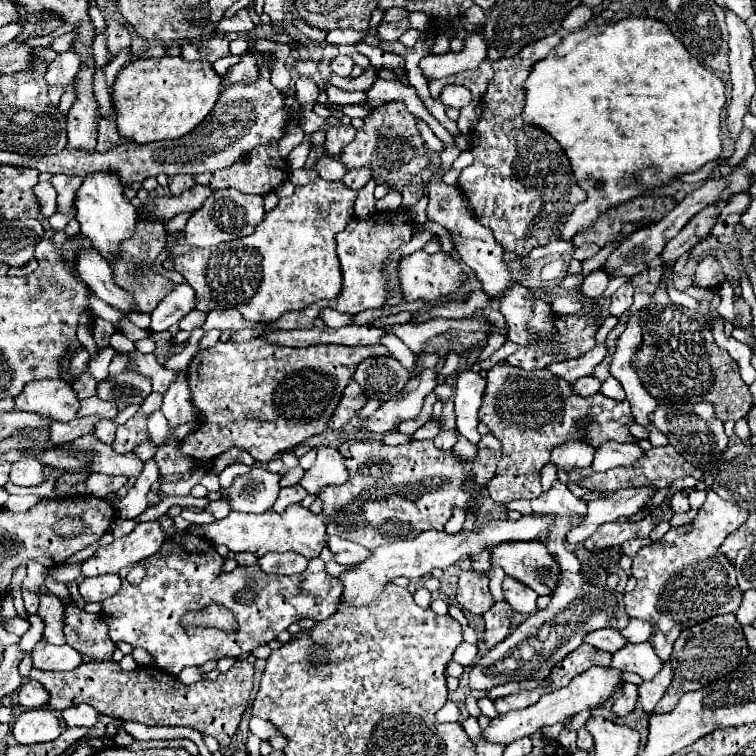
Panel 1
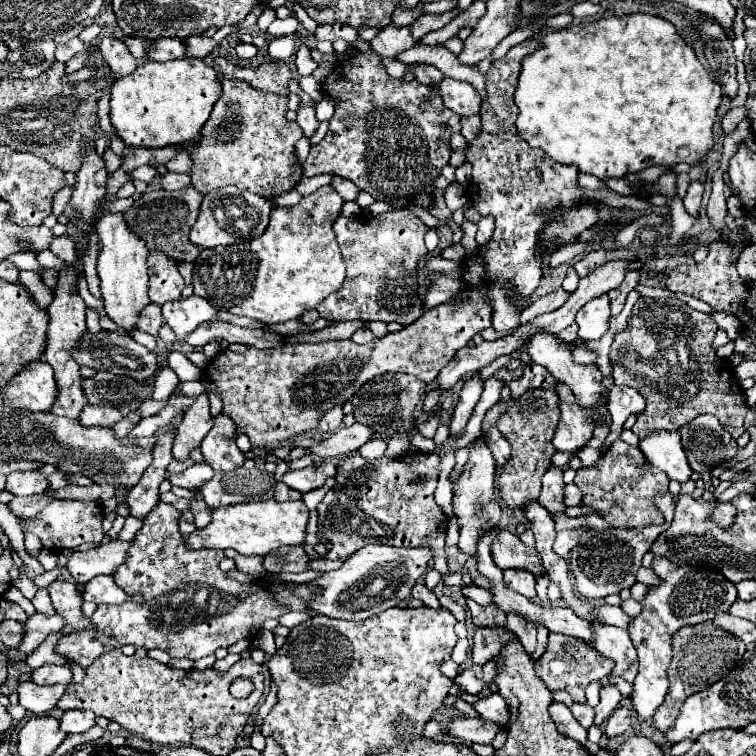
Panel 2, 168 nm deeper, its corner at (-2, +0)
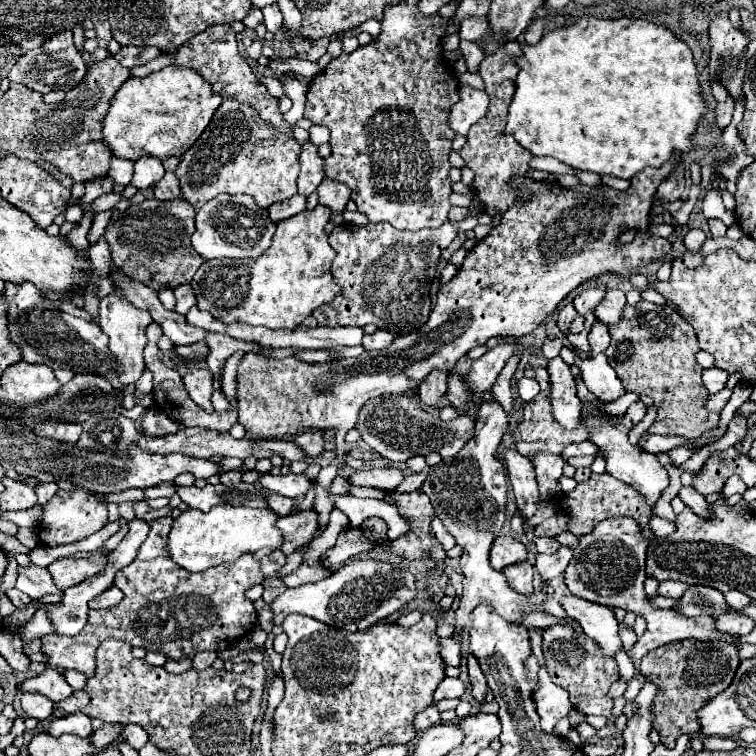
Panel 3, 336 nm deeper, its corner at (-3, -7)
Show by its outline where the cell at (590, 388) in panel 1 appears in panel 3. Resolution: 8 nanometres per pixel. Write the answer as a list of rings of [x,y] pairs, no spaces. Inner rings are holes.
[[[561,357],[549,360],[547,371],[550,379],[550,403],[552,415],[564,429],[576,429],[582,415],[582,403],[578,399],[576,383],[570,365]]]

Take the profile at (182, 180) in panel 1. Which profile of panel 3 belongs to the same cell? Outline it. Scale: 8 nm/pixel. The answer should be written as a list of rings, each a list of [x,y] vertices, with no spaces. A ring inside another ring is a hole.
[[[166,173],[166,175],[154,185],[154,197],[160,199],[160,201],[180,197],[180,185],[178,185],[174,173]]]

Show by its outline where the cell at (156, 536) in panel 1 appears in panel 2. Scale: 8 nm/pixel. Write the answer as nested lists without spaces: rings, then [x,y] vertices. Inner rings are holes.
[[[111,540],[89,550],[75,550],[67,562],[67,570],[81,584],[87,584],[99,574],[113,574],[127,556],[129,546],[129,542]]]

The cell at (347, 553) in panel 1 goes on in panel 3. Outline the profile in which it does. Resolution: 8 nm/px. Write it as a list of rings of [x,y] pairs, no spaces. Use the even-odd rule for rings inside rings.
[[[312,543],[310,549],[304,553],[302,565],[294,573],[284,577],[286,587],[298,587],[298,585],[304,585],[304,583],[314,583],[314,581],[326,579],[332,571],[330,571],[330,567],[322,567],[318,557],[320,557],[320,553],[316,551],[316,545]]]

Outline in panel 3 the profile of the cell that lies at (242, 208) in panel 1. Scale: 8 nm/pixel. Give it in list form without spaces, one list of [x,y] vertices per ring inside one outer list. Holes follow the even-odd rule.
[[[218,195],[196,213],[196,231],[192,235],[192,247],[204,259],[260,257],[270,247],[274,231],[276,231],[276,225],[268,217],[268,211],[258,207],[252,201],[252,197],[248,197],[248,195]]]

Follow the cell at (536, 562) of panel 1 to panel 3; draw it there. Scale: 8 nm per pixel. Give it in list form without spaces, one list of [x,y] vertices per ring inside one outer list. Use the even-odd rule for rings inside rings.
[[[500,535],[496,537],[492,549],[490,549],[490,565],[496,571],[502,571],[508,565],[514,565],[516,561],[526,561],[528,553],[526,547],[512,535]]]

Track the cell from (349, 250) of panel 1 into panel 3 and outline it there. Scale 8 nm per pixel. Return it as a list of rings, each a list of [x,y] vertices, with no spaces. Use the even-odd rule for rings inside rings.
[[[446,221],[438,229],[400,231],[388,223],[368,223],[364,227],[338,225],[332,229],[328,241],[336,251],[332,275],[342,285],[342,293],[332,303],[322,305],[312,315],[318,325],[364,327],[374,323],[378,329],[394,335],[416,331],[430,315],[430,285],[436,277],[436,267],[442,249],[456,237],[456,229]]]

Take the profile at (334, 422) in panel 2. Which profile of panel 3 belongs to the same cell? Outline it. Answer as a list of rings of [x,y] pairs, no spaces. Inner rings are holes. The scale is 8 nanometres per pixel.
[[[321,430],[304,431],[294,441],[304,449],[304,453],[308,457],[316,457],[316,455],[320,455],[324,451],[324,443],[326,441],[324,440],[323,434],[324,432]]]

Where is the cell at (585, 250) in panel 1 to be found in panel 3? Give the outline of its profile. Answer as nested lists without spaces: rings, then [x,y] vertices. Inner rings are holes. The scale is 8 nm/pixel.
[[[594,285],[594,287],[586,289],[586,291],[582,291],[582,293],[576,295],[576,299],[574,299],[576,311],[578,311],[580,315],[586,315],[588,311],[592,311],[592,309],[602,301],[604,293],[606,293],[606,287],[604,287],[604,285]]]

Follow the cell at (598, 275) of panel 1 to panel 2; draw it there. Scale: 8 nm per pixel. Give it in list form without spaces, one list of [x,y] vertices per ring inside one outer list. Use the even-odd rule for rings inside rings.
[[[603,294],[599,298],[593,298],[577,312],[577,326],[579,326],[579,338],[583,340],[599,340],[609,330],[609,298]]]

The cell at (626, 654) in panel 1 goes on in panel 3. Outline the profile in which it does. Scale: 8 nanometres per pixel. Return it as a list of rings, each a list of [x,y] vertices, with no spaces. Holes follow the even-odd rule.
[[[574,595],[562,597],[560,605],[582,625],[582,631],[600,645],[604,657],[616,657],[616,653],[624,649],[618,637],[618,621],[610,607],[590,603]]]

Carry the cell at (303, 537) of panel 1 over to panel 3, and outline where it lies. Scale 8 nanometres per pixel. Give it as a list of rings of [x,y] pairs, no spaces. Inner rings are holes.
[[[218,505],[208,513],[188,509],[174,523],[168,535],[170,557],[186,571],[204,571],[226,561],[236,561],[244,553],[256,553],[260,549],[280,549],[284,535],[276,529],[278,515],[270,509],[250,509],[234,505]]]

